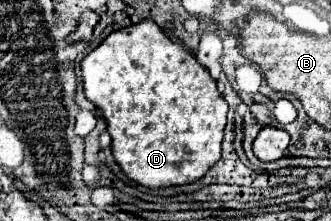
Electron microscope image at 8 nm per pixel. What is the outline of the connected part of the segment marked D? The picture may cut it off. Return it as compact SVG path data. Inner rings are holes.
M152 19L110 33L80 61L80 67L84 93L104 113L112 137L112 155L128 179L152 189L194 183L220 159L228 103L196 57L184 45L172 43Z

